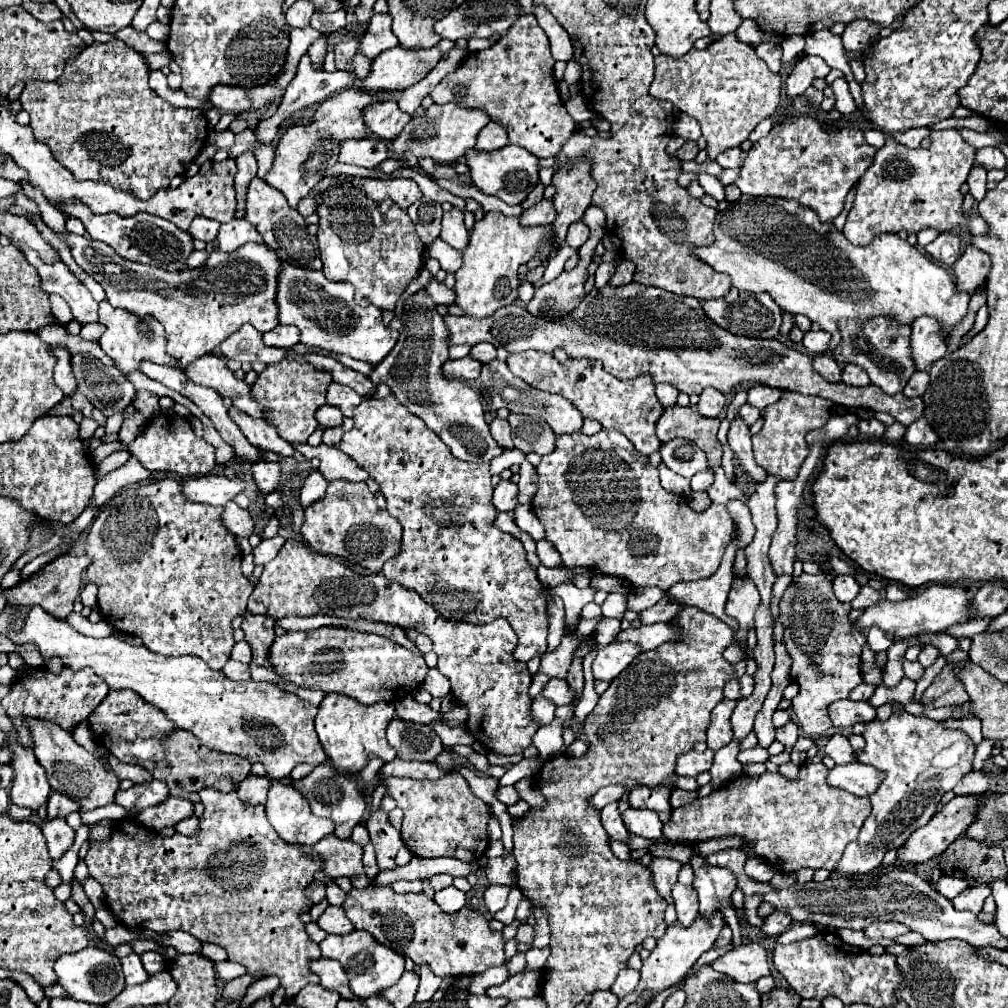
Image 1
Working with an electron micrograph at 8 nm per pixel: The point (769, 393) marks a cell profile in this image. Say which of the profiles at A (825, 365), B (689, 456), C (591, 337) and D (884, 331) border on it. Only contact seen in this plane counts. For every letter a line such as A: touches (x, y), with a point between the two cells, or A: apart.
A: apart
B: apart
C: touches (768, 385)
D: apart

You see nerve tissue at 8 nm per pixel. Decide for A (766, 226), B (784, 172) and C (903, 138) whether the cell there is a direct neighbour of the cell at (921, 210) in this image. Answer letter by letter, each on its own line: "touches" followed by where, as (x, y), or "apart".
A: touches (869, 241)
B: touches (868, 168)
C: touches (903, 145)

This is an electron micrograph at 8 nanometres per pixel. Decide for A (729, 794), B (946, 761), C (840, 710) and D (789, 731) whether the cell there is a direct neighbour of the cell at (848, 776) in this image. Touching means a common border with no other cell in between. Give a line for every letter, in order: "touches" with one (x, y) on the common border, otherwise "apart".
A: touches (842, 789)
B: touches (875, 770)
C: apart
D: apart

